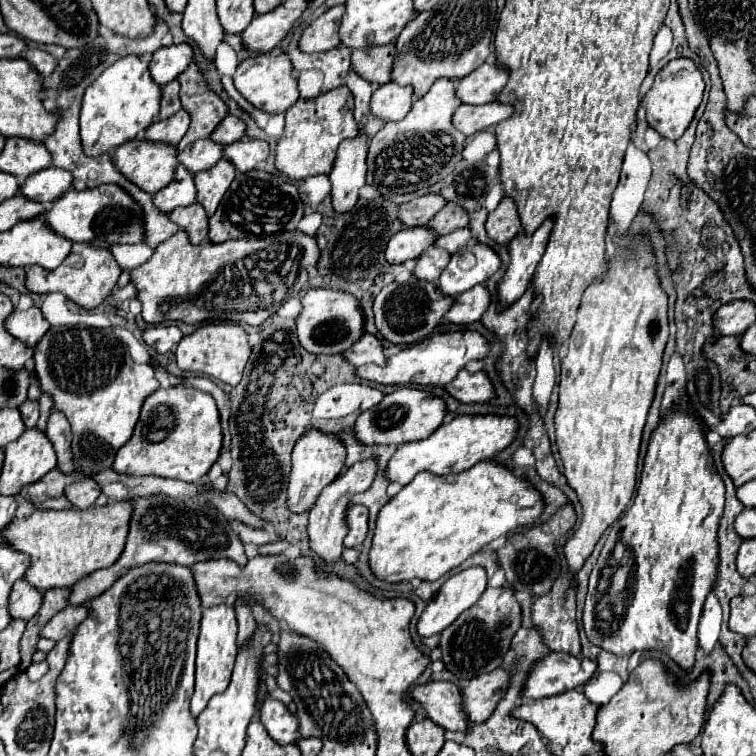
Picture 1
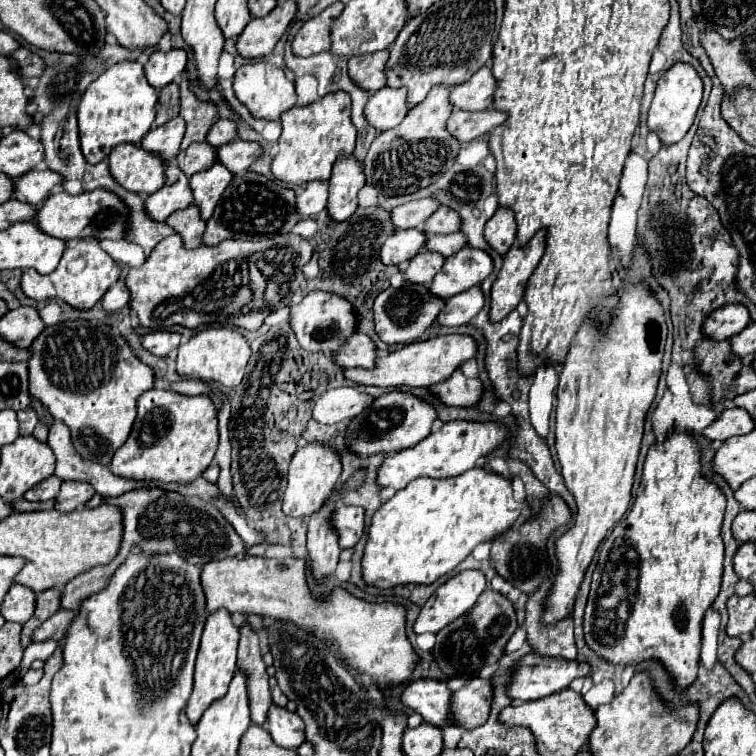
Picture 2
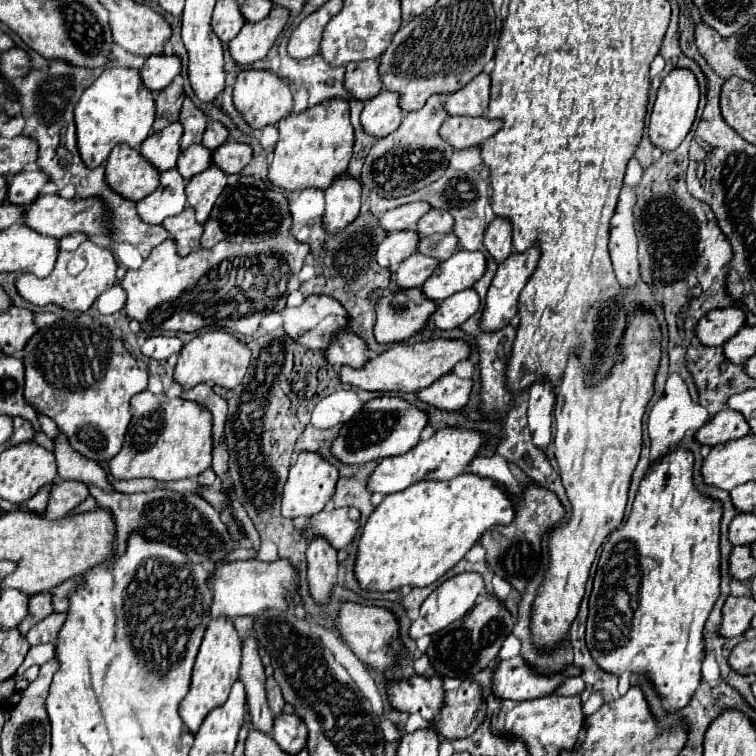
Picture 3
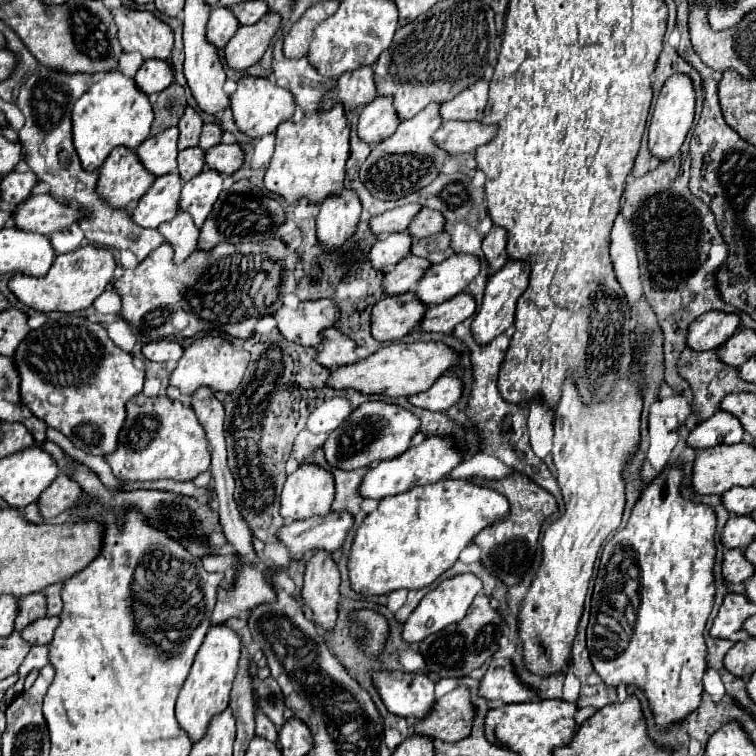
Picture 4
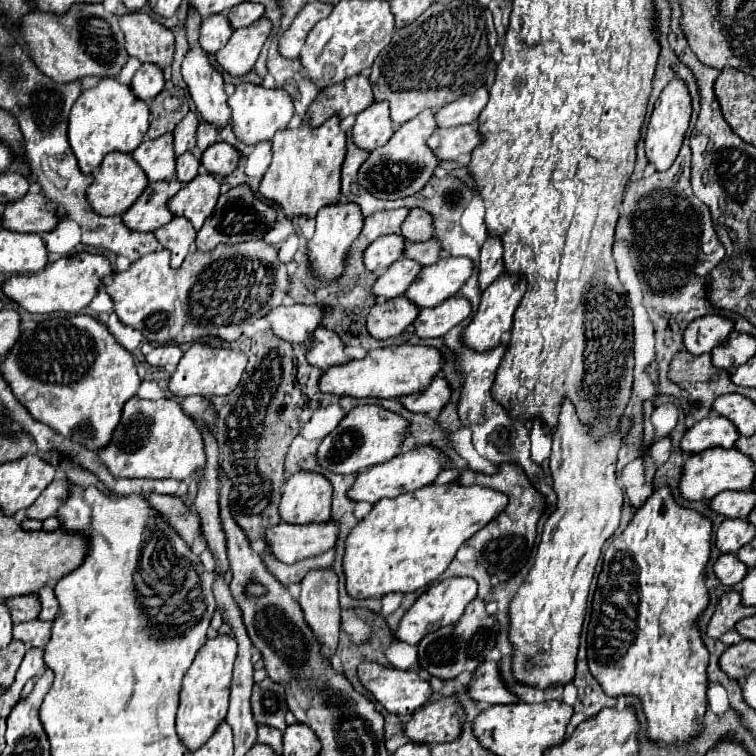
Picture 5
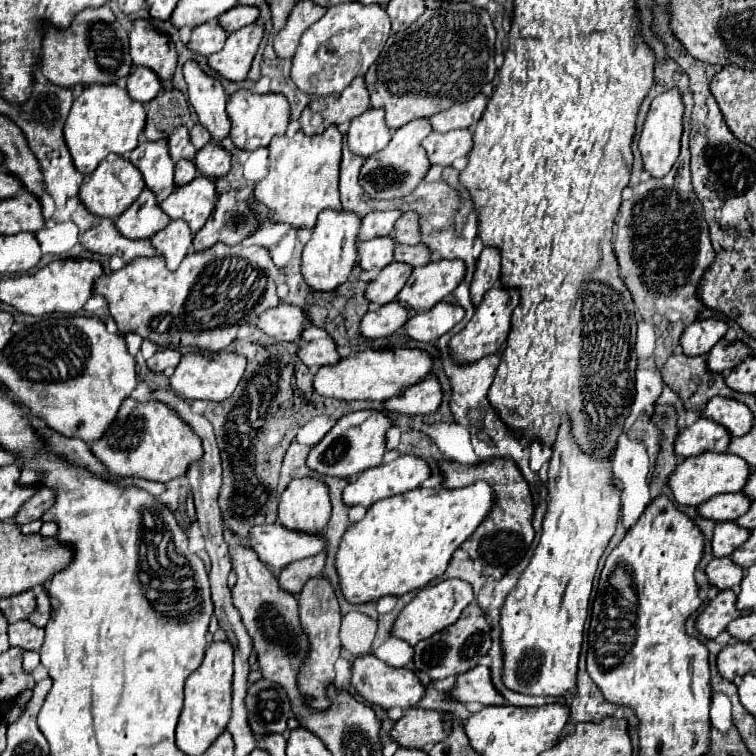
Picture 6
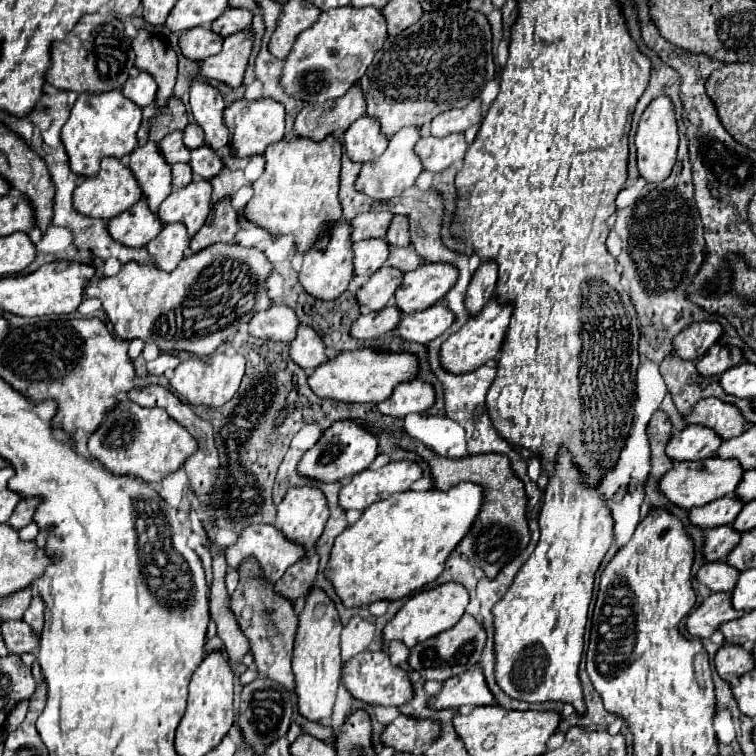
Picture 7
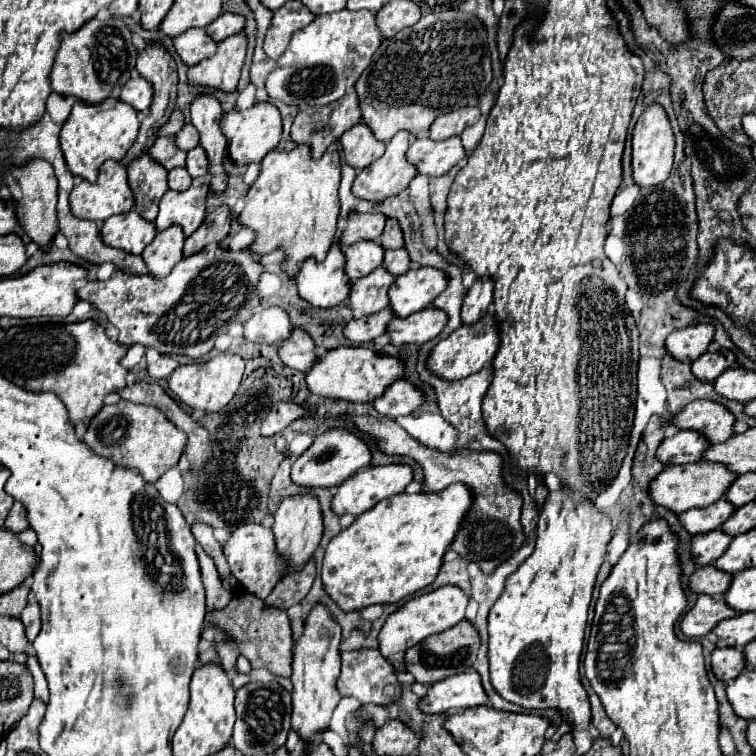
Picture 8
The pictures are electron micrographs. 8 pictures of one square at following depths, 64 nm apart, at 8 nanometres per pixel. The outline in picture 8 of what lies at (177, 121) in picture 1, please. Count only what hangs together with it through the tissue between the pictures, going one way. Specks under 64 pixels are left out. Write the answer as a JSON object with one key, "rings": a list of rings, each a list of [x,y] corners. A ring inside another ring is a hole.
{"rings":[[[140,154],[128,164],[128,180],[136,196],[136,210],[146,218],[154,220],[158,214],[158,202],[168,188],[168,172],[150,158],[150,154]]]}

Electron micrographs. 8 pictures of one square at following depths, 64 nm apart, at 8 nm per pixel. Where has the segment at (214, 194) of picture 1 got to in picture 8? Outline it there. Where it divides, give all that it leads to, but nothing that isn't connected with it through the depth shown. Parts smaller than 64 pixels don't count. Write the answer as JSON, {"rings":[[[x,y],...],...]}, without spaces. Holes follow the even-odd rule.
{"rings":[[[206,184],[190,186],[184,192],[168,190],[160,200],[160,212],[156,218],[156,228],[166,230],[172,224],[180,224],[184,234],[190,236],[206,218]]]}

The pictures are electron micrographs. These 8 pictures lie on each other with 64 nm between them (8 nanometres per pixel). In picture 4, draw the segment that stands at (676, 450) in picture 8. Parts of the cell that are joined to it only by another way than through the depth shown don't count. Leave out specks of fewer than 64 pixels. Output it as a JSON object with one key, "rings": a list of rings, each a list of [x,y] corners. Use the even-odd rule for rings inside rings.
{"rings":[[[718,410],[712,418],[704,420],[690,432],[688,446],[712,448],[716,444],[736,444],[742,440],[744,440],[744,430],[738,418],[726,414],[724,410]]]}

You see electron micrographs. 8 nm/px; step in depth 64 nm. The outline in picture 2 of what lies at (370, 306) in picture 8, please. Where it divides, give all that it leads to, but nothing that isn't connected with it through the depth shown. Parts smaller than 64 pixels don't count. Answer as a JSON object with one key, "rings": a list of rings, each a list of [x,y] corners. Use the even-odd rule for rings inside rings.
{"rings":[[[420,250],[410,266],[404,270],[406,280],[416,282],[416,284],[430,284],[434,274],[438,274],[438,270],[442,268],[442,262],[446,262],[446,258],[442,258],[442,254],[434,254],[432,250]]]}

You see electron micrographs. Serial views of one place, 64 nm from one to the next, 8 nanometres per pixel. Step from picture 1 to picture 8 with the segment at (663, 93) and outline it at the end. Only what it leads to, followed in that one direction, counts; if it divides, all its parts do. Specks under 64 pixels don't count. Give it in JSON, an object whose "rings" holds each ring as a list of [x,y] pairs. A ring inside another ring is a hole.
{"rings":[[[662,104],[648,106],[642,116],[636,122],[634,134],[632,134],[632,170],[634,170],[634,182],[638,186],[654,186],[664,182],[670,176],[672,162],[674,162],[674,130],[670,126],[668,114]]]}

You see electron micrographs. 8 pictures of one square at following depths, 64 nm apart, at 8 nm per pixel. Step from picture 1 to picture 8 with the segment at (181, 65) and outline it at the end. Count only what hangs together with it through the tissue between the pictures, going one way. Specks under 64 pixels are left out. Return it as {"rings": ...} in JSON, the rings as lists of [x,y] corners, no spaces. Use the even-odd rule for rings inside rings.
{"rings":[[[142,76],[130,78],[120,92],[120,100],[134,106],[138,112],[146,110],[152,104],[152,96],[154,96],[152,84]]]}

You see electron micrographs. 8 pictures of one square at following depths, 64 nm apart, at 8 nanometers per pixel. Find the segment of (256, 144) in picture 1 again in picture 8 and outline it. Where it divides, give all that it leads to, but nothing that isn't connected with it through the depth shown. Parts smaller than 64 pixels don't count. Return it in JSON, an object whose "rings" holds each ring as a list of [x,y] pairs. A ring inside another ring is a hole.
{"rings":[[[196,146],[188,152],[188,158],[186,158],[186,168],[188,168],[188,174],[192,178],[198,178],[198,176],[206,176],[206,152]]]}

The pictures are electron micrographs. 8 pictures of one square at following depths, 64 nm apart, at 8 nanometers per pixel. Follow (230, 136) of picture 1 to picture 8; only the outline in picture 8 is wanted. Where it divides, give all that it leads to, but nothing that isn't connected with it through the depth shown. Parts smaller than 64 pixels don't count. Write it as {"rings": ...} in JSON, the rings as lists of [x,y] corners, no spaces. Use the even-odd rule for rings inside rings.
{"rings":[[[186,124],[178,134],[176,134],[176,146],[180,150],[192,150],[198,146],[198,132],[194,130],[192,124]]]}

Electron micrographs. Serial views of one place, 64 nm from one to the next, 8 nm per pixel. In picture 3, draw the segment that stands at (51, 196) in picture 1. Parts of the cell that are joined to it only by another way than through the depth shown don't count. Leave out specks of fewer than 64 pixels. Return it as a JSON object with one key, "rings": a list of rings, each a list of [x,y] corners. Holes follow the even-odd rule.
{"rings":[[[42,170],[16,174],[14,178],[8,180],[8,202],[20,204],[26,208],[32,206],[32,202],[36,202],[36,198],[40,196],[40,190],[44,188],[46,182],[50,182],[50,178],[46,178],[46,174],[42,174]]]}

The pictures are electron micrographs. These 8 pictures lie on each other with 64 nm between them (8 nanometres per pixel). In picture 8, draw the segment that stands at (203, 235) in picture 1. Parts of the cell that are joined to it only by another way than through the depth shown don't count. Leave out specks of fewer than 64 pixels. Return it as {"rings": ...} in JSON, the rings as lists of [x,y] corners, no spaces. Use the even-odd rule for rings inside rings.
{"rings":[[[170,226],[168,230],[158,232],[156,238],[142,252],[142,258],[144,258],[150,274],[154,274],[158,278],[170,274],[170,270],[184,256],[184,252],[182,252],[184,240],[186,240],[186,236],[180,226]]]}

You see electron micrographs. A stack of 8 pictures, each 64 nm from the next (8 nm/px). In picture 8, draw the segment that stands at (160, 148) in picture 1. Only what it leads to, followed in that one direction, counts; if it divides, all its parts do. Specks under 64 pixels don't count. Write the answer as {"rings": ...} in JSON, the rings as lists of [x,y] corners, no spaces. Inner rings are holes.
{"rings":[[[104,162],[102,170],[98,174],[98,180],[86,182],[82,180],[80,184],[74,186],[72,194],[70,194],[70,208],[72,214],[78,218],[86,218],[86,220],[94,220],[94,222],[104,222],[114,214],[122,214],[134,208],[134,192],[130,190],[128,178],[126,178],[126,166],[122,162]]]}

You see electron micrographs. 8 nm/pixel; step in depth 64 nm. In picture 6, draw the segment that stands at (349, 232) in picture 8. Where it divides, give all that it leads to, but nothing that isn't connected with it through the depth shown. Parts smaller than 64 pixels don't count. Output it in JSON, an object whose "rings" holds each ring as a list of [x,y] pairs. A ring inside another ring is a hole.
{"rings":[[[402,210],[372,212],[372,214],[364,216],[358,238],[360,240],[372,240],[376,236],[390,236],[394,232],[394,224],[400,216],[402,216]]]}

